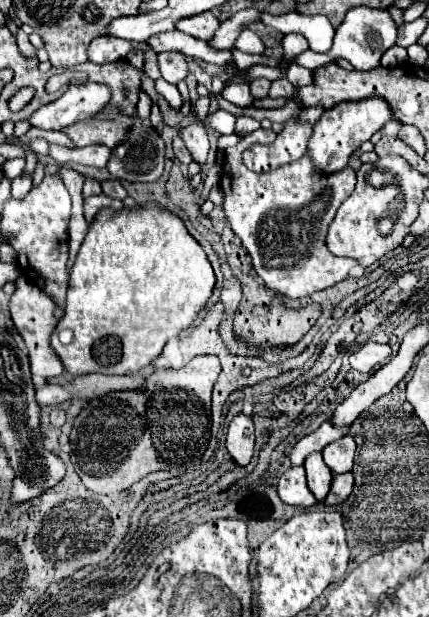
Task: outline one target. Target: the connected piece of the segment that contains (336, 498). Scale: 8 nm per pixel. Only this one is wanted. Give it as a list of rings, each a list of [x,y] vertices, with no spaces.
[[[341,473],[341,475],[333,475],[333,481],[331,481],[331,491],[327,493],[325,497],[325,505],[339,505],[343,503],[349,493],[351,493],[351,487],[353,487],[353,475],[351,473]]]

